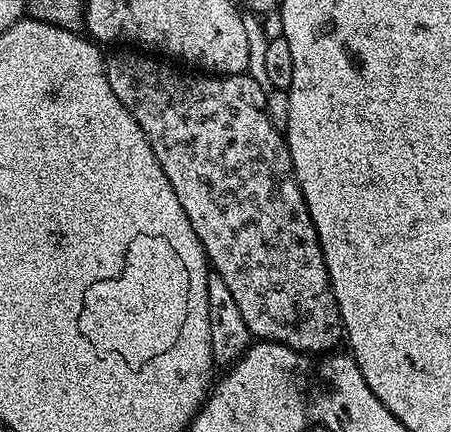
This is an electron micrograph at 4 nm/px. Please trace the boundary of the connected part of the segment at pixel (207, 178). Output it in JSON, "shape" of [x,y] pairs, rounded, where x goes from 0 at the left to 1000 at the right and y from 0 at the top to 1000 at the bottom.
{"shape":[[[319,118],[293,120],[302,123],[257,123],[251,132],[237,134],[231,162],[244,183],[244,211],[262,220],[271,248],[279,248],[279,257],[297,266],[306,294],[315,294],[368,414],[377,414],[377,433],[386,433],[386,451],[395,451],[395,470],[404,470],[404,488],[412,488],[412,507],[421,507],[421,525],[430,525],[430,544],[439,544],[448,563],[452,593],[461,597],[463,616],[501,653],[501,667],[510,671],[514,690],[525,697],[537,738],[545,745],[545,757],[554,757],[561,782],[639,799],[663,817],[725,822],[738,815],[752,801],[745,796],[752,789],[756,796],[763,780],[763,757],[754,750],[754,713],[741,692],[741,674],[732,655],[732,637],[723,627],[723,600],[714,590],[705,535],[696,525],[696,507],[687,507],[687,488],[678,479],[670,433],[656,412],[632,310],[612,299],[608,285],[599,285],[599,266],[590,257],[594,215],[588,199],[574,185],[568,190],[548,167],[506,176],[443,174],[452,178],[432,178],[426,169],[406,169],[404,162],[370,150],[375,144],[353,130],[330,127]]]}

